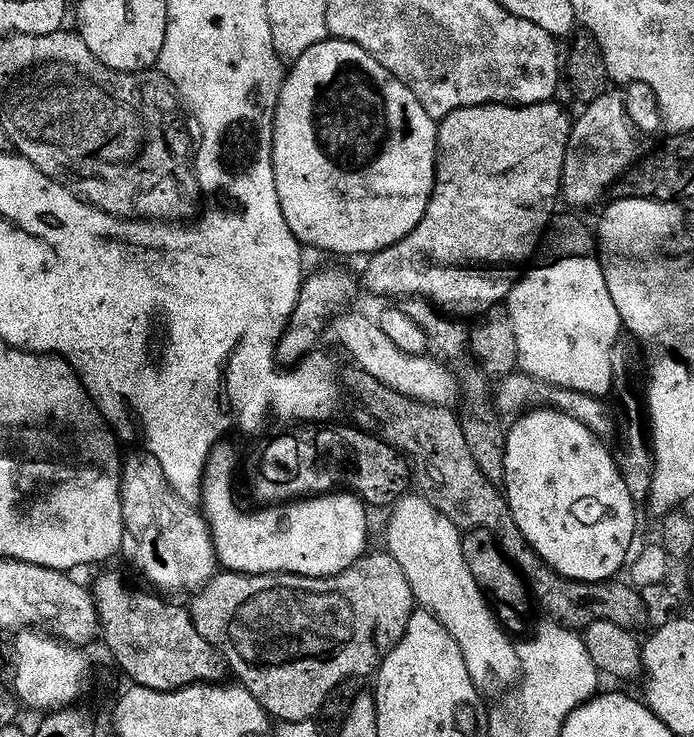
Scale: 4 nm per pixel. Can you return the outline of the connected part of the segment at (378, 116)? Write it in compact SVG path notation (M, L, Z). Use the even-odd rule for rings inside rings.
M329 38L310 46L306 54L291 61L278 94L278 102L274 110L274 126L272 127L272 161L274 162L274 186L278 190L278 202L282 206L282 218L286 218L286 226L294 234L301 245L321 248L324 252L337 252L340 256L360 256L363 252L379 254L386 246L398 242L422 218L428 205L428 199L436 177L436 129L437 121L414 98L414 94L386 66L382 66L373 56L366 54L362 46L349 40Z

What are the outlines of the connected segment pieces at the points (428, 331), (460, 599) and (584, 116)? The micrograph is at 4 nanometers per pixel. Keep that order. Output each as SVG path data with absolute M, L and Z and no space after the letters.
M405 296L399 301L398 307L402 310L402 314L414 318L422 334L426 334L427 355L438 361L455 377L459 395L462 397L462 403L458 408L458 419L462 426L462 435L466 438L466 446L470 446L470 458L478 462L478 470L482 470L482 474L486 474L488 480L503 481L506 428L505 425L499 424L501 421L497 413L490 407L490 384L484 373L480 371L480 365L476 363L474 354L470 350L469 325L463 319L445 314L425 296Z
M419 494L403 496L391 505L392 513L388 516L388 533L385 534L384 540L388 543L388 555L394 558L394 562L398 562L398 566L402 566L402 574L406 574L406 582L410 582L413 601L423 611L431 614L448 631L450 638L454 638L454 642L458 642L462 658L466 662L466 670L470 670L470 678L476 683L477 689L485 690L484 688L490 687L491 684L511 685L520 675L520 659L516 656L516 644L497 620L491 603L478 586L478 582L474 582L474 574L470 574L466 558L462 558L461 529L443 516L430 503L428 497Z
M632 83L625 88L610 88L592 99L573 119L568 136L566 154L563 156L563 172L560 175L561 199L576 208L594 203L643 155L644 146L636 142L636 130L627 104L640 108L640 120L648 130L659 129L660 113L656 95L645 83Z

